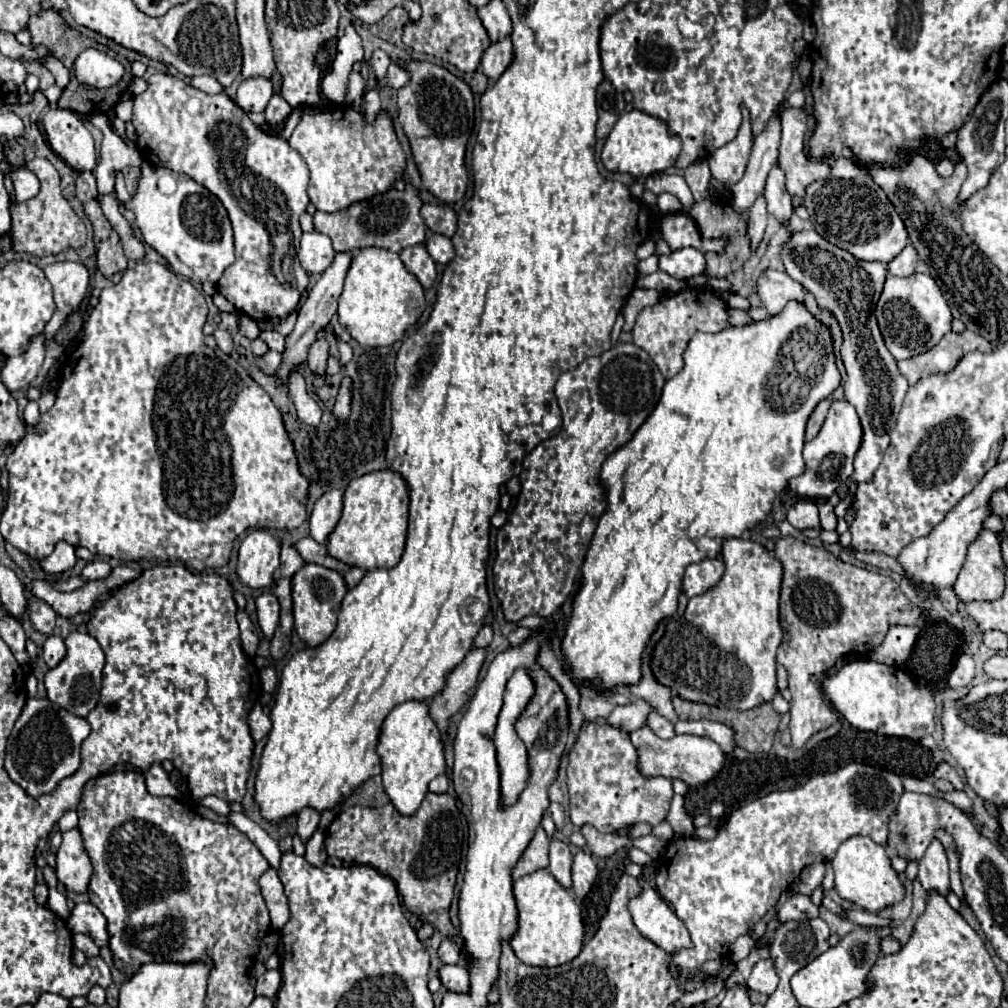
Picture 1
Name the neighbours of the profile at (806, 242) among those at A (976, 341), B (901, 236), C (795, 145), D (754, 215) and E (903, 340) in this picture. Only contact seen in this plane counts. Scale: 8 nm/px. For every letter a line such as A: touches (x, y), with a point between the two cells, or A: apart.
A: touches (901, 374)
B: touches (845, 249)
C: apart
D: apart
E: touches (877, 322)

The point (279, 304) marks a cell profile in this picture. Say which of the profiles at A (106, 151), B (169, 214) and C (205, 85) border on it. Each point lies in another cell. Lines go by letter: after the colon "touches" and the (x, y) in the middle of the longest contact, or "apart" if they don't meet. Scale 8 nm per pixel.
A: touches (139, 152)
B: touches (213, 195)
C: touches (201, 89)

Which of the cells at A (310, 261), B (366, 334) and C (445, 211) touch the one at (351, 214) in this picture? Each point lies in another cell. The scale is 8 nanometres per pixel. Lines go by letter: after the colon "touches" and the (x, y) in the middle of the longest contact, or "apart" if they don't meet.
A: touches (329, 239)
B: touches (377, 247)
C: touches (421, 215)

